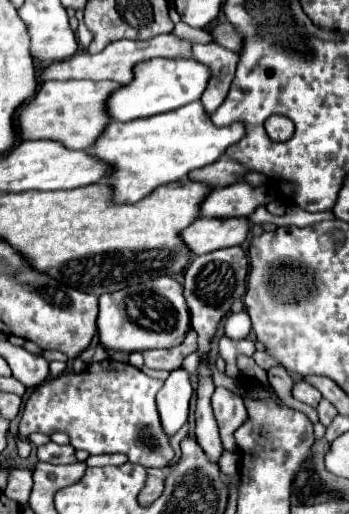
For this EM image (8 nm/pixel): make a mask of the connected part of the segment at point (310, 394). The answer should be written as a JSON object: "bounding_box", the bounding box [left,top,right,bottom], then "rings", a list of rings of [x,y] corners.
{"bounding_box":[294,379,322,407],"rings":[[[302,379],[294,383],[294,397],[296,397],[298,401],[302,401],[302,403],[312,405],[312,407],[316,407],[316,405],[318,405],[318,401],[322,399],[322,395],[318,393],[318,389],[316,389],[314,385],[310,385],[310,383],[306,383],[306,381],[302,381]]]}

